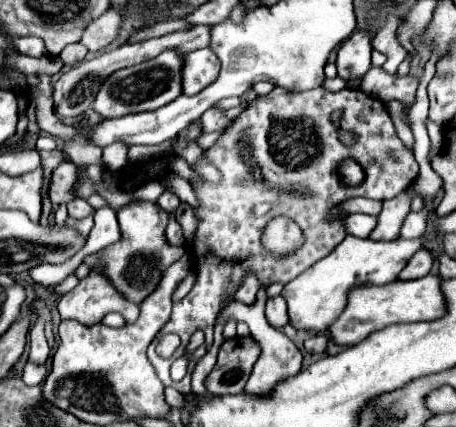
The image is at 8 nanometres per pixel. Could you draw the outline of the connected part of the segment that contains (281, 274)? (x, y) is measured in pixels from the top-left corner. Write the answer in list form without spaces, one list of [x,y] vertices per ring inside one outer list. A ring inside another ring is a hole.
[[[274,88],[270,94],[258,96],[248,104],[248,108],[228,126],[222,138],[210,150],[206,150],[206,158],[224,174],[224,180],[214,186],[198,178],[198,188],[194,188],[200,200],[200,208],[196,208],[200,224],[196,230],[196,246],[192,248],[198,280],[190,294],[174,304],[170,322],[156,336],[158,342],[160,336],[174,332],[182,338],[182,344],[174,356],[166,360],[154,352],[156,342],[152,342],[148,348],[148,360],[152,362],[162,384],[176,388],[180,394],[190,394],[192,372],[188,372],[182,382],[172,382],[168,374],[172,362],[185,354],[190,336],[196,330],[202,330],[206,342],[192,356],[192,364],[198,364],[198,360],[206,354],[206,346],[214,340],[214,320],[226,294],[234,296],[246,274],[256,274],[262,286],[296,278],[347,236],[344,218],[328,218],[328,210],[332,206],[354,196],[374,200],[394,198],[418,176],[418,162],[396,136],[384,102],[366,96],[360,90],[346,88],[340,92],[328,92],[324,88],[314,88],[310,92],[288,92],[284,88]],[[332,112],[342,112],[344,116],[340,118],[338,126],[330,120]],[[338,130],[356,132],[360,142],[356,146],[344,146],[338,140]],[[346,158],[356,160],[364,170],[364,180],[354,188],[344,186],[338,176],[338,166]],[[238,178],[244,178],[246,184],[240,186],[236,182]],[[276,200],[278,206],[270,210],[270,216],[252,214],[256,204],[272,204]],[[276,214],[292,218],[304,234],[302,246],[284,258],[268,252],[260,240],[268,220],[272,220]]]

